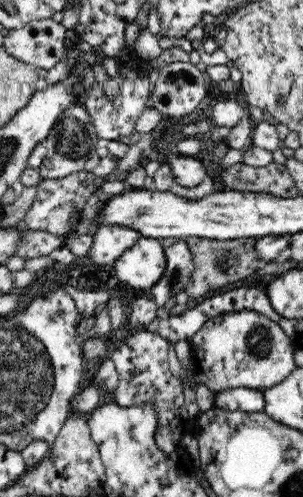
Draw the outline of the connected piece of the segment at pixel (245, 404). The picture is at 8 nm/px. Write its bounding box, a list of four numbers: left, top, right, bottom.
[215,388,265,413]

